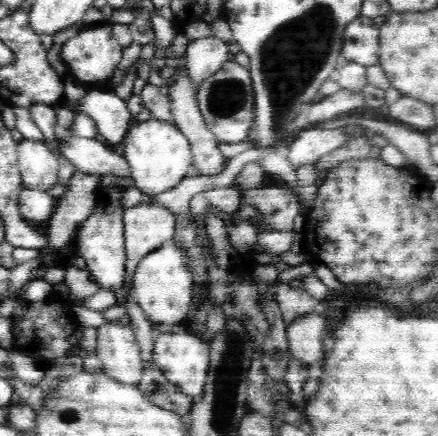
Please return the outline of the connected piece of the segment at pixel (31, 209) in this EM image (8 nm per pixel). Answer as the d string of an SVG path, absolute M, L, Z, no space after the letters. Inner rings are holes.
M23 188L19 198L20 214L27 221L47 221L55 211L57 198L46 193L46 191Z

